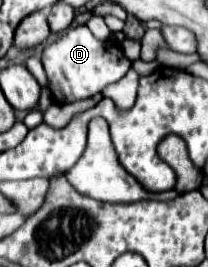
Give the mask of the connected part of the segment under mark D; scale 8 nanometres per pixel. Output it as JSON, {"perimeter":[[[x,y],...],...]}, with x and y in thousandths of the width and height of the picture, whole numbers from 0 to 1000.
{"perimeter":[[[413,94],[317,109],[260,161],[221,169],[202,191],[202,243],[231,288],[231,333],[269,386],[346,386],[423,371],[452,348],[500,341],[510,318],[577,303],[635,236],[587,199],[587,176],[548,154],[471,154]]]}

